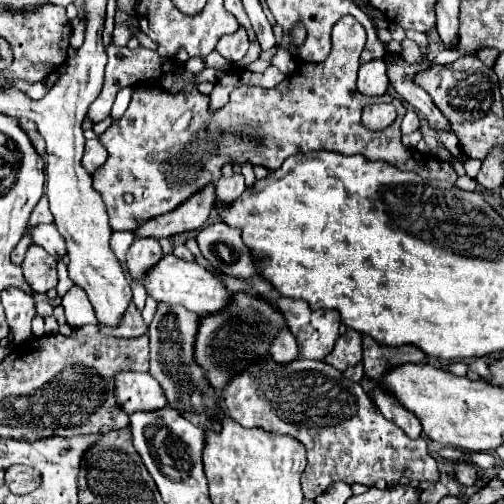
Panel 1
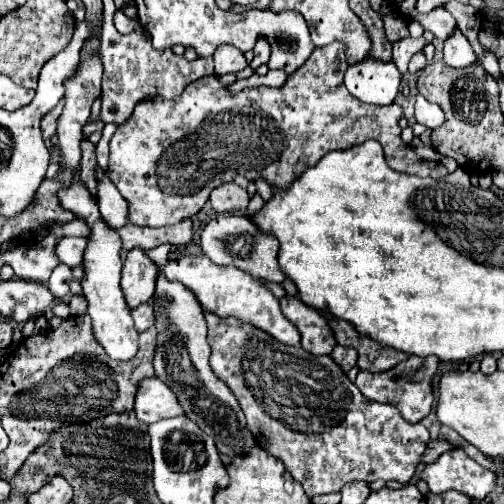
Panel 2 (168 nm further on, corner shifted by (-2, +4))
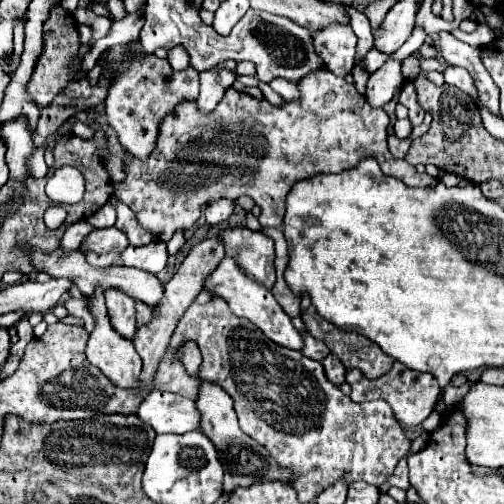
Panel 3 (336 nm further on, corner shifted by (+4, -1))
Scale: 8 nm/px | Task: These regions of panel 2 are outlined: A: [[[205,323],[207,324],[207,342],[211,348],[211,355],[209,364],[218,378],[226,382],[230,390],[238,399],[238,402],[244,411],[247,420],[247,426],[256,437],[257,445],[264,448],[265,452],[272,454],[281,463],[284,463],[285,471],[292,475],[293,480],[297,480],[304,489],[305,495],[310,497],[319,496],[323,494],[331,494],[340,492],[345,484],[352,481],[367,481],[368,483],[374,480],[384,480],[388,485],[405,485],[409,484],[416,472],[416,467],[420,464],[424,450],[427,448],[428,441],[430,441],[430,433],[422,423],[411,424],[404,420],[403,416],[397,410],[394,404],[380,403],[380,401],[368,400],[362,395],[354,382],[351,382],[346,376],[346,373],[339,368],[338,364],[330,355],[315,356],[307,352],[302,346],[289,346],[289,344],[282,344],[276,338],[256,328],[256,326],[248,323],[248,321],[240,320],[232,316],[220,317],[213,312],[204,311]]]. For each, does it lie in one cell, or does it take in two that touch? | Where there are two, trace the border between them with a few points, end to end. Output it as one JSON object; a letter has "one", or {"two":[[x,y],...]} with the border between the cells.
{"A":"one"}

